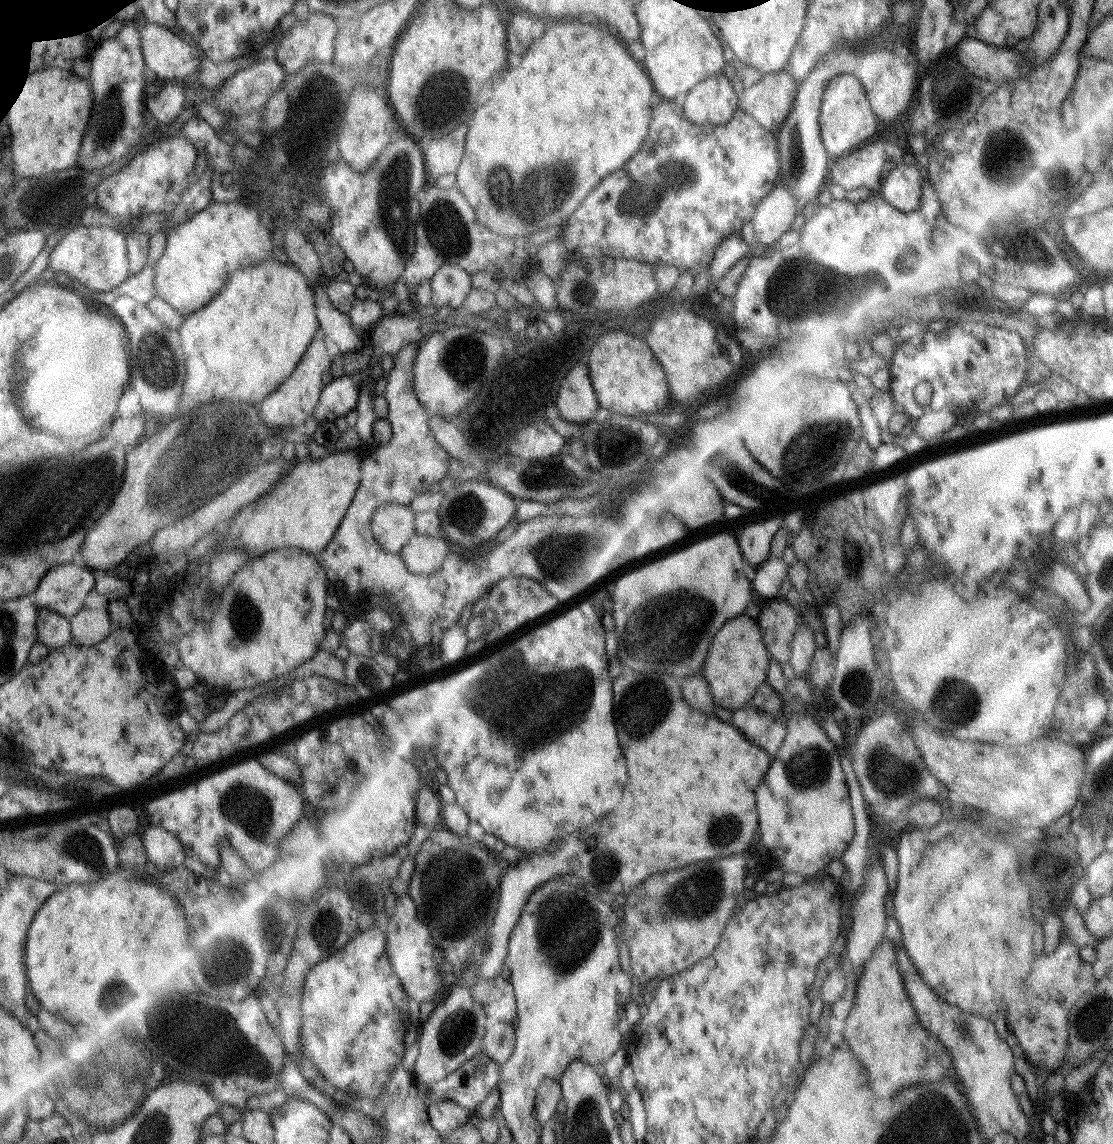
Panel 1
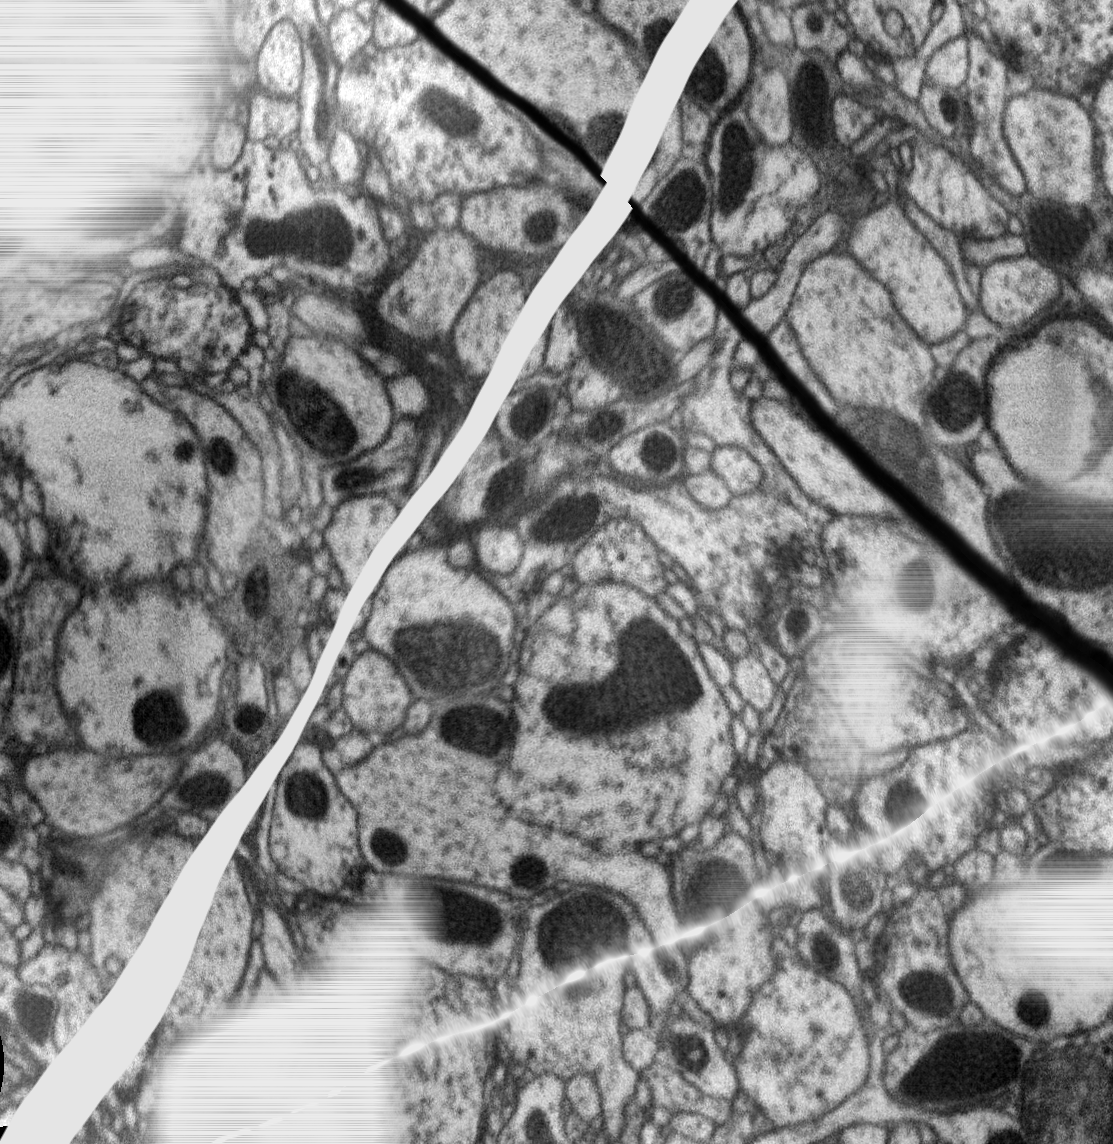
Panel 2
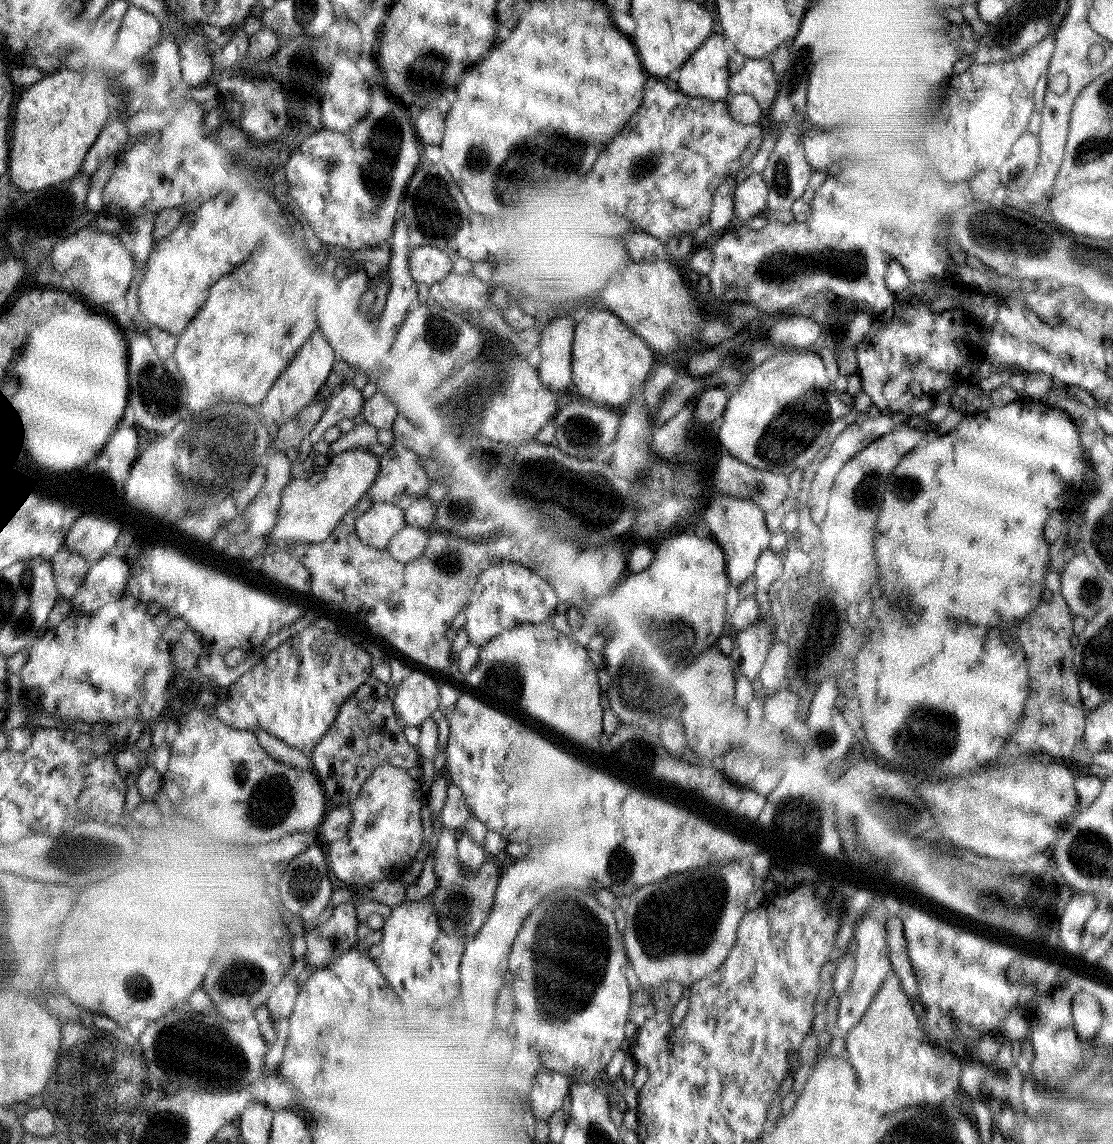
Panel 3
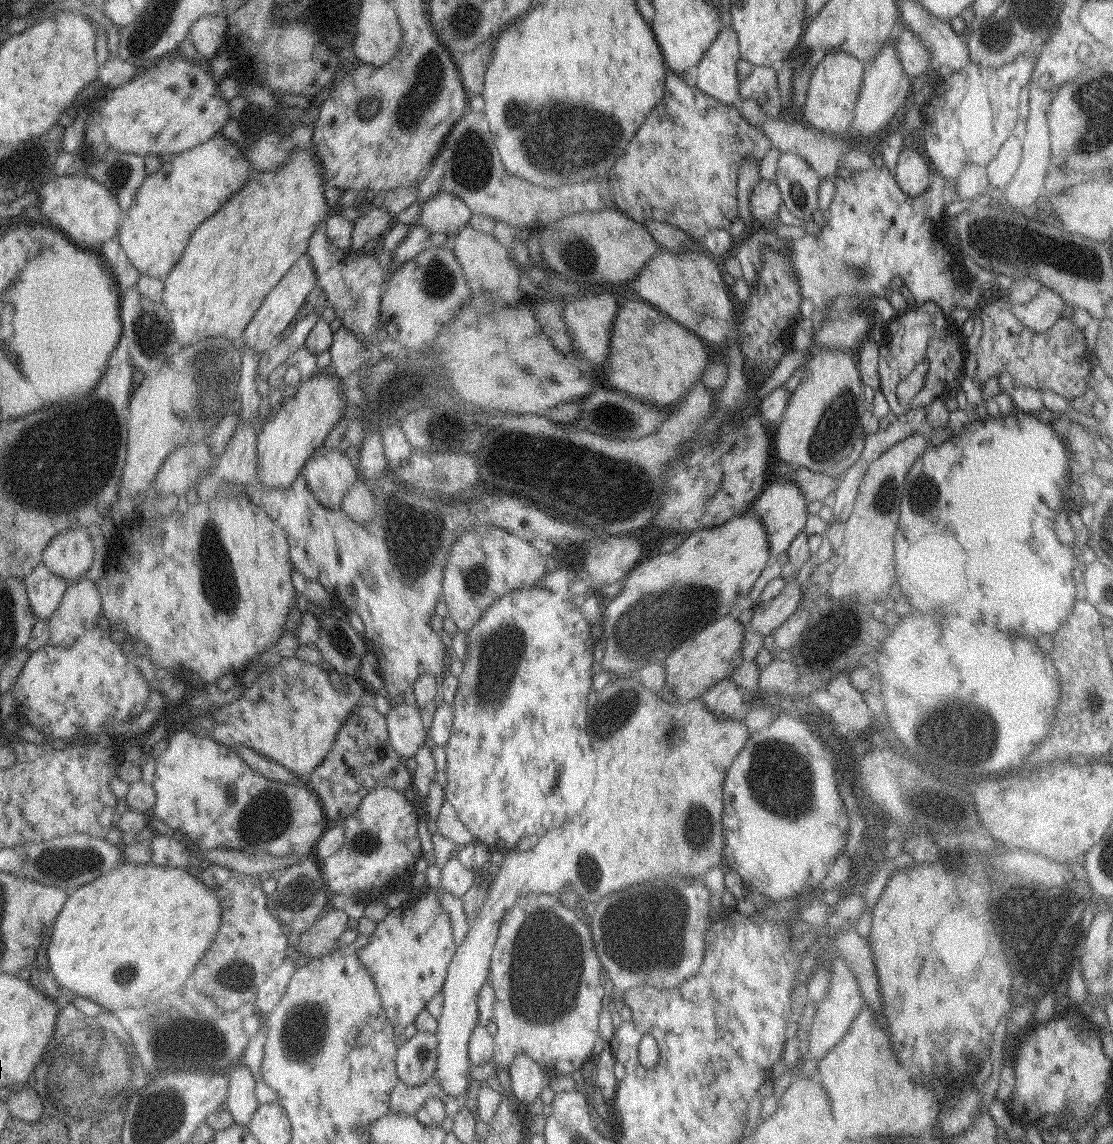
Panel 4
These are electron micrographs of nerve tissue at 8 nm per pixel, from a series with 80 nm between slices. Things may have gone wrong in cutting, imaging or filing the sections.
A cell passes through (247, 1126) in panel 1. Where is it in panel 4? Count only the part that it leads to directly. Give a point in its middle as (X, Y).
(242, 1103)

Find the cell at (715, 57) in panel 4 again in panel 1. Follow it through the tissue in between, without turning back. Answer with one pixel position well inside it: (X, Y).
(715, 102)

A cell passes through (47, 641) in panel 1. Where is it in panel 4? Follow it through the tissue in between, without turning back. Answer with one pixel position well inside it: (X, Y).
(45, 593)

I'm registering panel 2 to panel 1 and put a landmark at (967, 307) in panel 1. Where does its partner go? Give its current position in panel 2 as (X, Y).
(176, 267)

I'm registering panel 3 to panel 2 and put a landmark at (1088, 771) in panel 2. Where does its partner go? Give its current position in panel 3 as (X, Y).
(75, 758)

